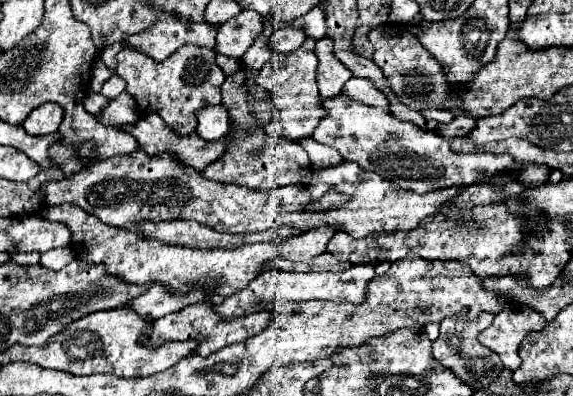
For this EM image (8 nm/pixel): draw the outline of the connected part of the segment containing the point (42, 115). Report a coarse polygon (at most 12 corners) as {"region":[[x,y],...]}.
{"region":[[45,103],[33,109],[23,129],[29,135],[55,133],[63,107]]}

